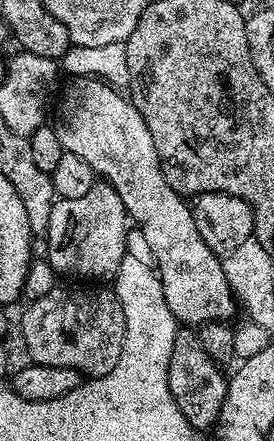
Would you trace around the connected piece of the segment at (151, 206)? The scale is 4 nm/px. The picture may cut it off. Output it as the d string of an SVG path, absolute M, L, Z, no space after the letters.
M78 78L62 96L59 106L56 127L60 146L63 152L76 154L84 158L88 166L92 166L95 177L104 180L120 194L126 207L126 215L143 232L145 241L152 248L154 265L164 286L164 298L168 298L168 310L172 310L174 319L182 326L201 326L217 320L226 322L236 307L236 297L229 286L228 278L222 269L223 261L200 238L200 230L196 230L196 222L191 205L187 203L181 192L174 189L164 178L164 170L160 166L160 158L156 154L156 146L152 142L152 134L138 113L137 108L122 96L107 81L97 78Z

